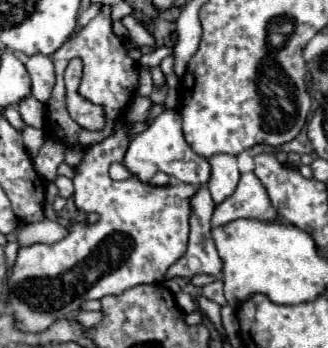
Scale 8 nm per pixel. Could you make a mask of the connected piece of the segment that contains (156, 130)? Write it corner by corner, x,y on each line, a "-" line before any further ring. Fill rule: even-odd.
163,110
161,116
157,116
153,120
153,124
143,134
133,136
123,164
141,182
149,182
155,172
165,172
165,174
173,176
173,180
177,180
177,182
185,182
185,184
193,184
193,186
203,186
203,184
207,184
209,172
211,172
209,162
203,156
195,154
189,148
189,144
183,140
181,116
179,116
177,110

